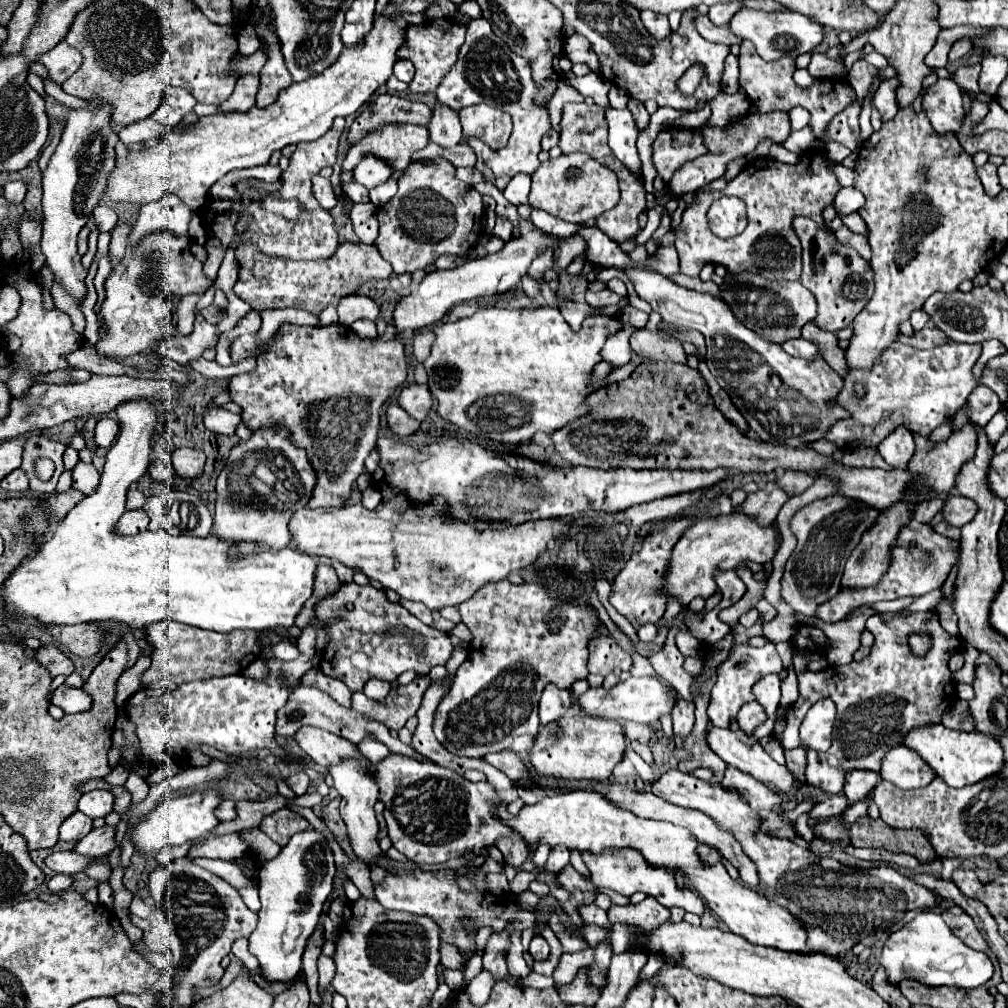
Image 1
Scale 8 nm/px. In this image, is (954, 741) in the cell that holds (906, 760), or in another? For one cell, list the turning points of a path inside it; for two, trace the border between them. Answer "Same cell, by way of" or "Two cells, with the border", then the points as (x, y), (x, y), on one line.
Two cells, with the border (902, 745), (905, 745), (906, 749), (912, 750), (918, 757), (921, 757), (922, 761), (929, 766), (929, 769), (936, 774), (936, 777)

